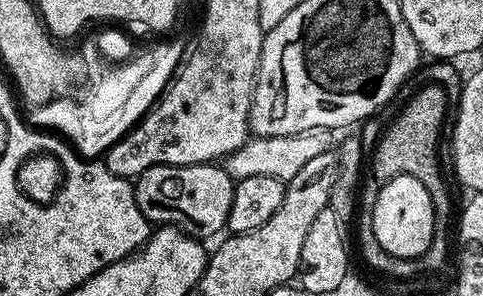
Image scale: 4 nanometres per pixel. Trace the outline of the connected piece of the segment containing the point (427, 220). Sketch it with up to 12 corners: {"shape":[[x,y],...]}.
{"shape":[[409,174],[379,187],[372,234],[392,258],[433,249],[436,209]]}

